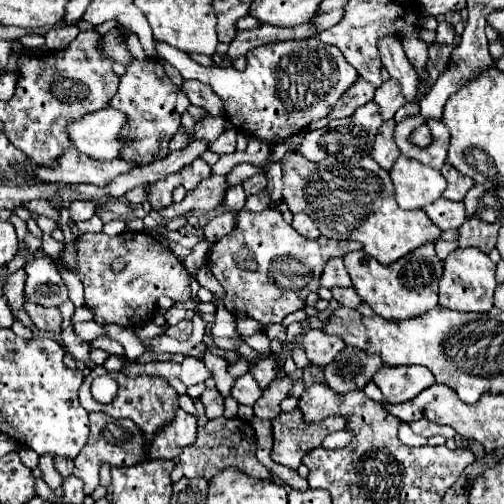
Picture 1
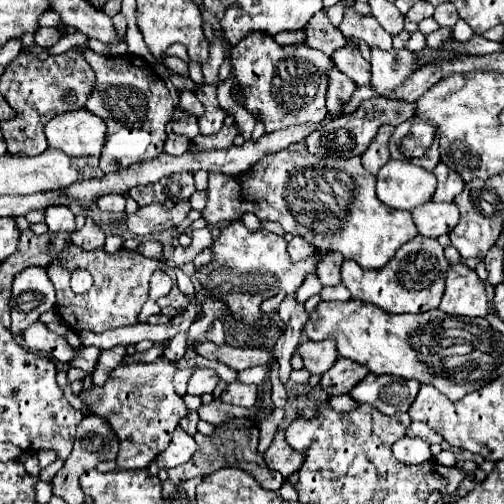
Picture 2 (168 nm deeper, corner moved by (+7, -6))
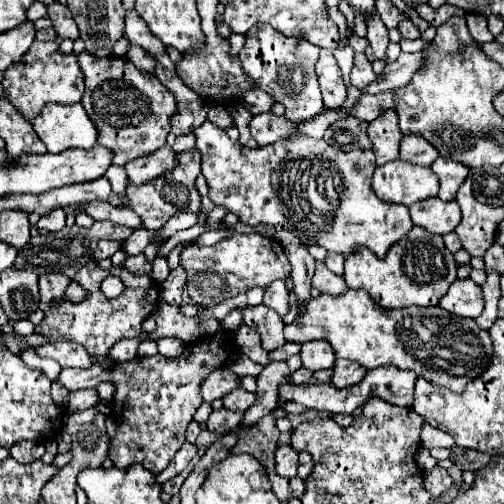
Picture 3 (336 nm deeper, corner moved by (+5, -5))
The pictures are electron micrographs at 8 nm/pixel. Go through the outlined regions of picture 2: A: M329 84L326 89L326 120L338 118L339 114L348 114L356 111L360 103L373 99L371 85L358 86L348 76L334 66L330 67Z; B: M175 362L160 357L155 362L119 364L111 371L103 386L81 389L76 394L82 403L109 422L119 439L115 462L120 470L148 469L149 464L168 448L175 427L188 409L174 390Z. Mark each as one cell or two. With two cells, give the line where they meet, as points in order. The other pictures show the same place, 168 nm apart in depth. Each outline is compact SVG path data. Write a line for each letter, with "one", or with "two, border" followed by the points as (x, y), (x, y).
A: two, border (358, 86), (341, 109), (342, 113)
B: one

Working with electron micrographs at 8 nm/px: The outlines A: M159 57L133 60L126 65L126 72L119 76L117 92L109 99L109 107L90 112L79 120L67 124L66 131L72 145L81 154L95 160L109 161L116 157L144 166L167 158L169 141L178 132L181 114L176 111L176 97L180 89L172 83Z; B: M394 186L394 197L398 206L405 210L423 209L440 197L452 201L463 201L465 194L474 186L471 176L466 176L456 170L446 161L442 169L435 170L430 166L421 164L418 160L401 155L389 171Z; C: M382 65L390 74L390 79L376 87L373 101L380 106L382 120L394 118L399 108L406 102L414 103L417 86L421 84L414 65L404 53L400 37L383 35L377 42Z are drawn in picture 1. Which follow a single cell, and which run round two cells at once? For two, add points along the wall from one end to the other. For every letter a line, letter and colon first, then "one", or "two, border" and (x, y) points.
A: two, border (109, 107), (117, 109), (126, 118), (118, 135), (118, 141), (122, 146), (118, 156)
B: two, border (439, 171), (446, 183), (441, 194), (442, 196)
C: two, border (390, 79), (393, 78), (401, 86), (403, 97), (407, 101)

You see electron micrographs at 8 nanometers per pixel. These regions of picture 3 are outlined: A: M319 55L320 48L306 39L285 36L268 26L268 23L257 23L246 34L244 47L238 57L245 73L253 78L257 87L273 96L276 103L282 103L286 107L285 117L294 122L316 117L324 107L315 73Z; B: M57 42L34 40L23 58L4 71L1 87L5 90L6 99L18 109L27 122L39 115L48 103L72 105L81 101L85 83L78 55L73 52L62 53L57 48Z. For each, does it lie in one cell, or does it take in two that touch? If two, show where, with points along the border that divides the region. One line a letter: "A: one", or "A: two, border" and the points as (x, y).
A: one
B: one

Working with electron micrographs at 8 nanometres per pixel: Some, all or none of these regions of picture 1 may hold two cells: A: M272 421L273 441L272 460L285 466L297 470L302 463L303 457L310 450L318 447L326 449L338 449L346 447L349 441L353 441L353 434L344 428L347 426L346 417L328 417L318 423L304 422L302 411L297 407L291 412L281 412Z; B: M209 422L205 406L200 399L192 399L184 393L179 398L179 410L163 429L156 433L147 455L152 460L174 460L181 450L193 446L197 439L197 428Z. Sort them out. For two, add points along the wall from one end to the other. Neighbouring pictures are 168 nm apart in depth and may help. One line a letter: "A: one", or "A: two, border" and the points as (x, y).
A: two, border (344, 429), (330, 433), (322, 441), (321, 446)
B: two, border (179, 409), (184, 409), (191, 413), (199, 426)

